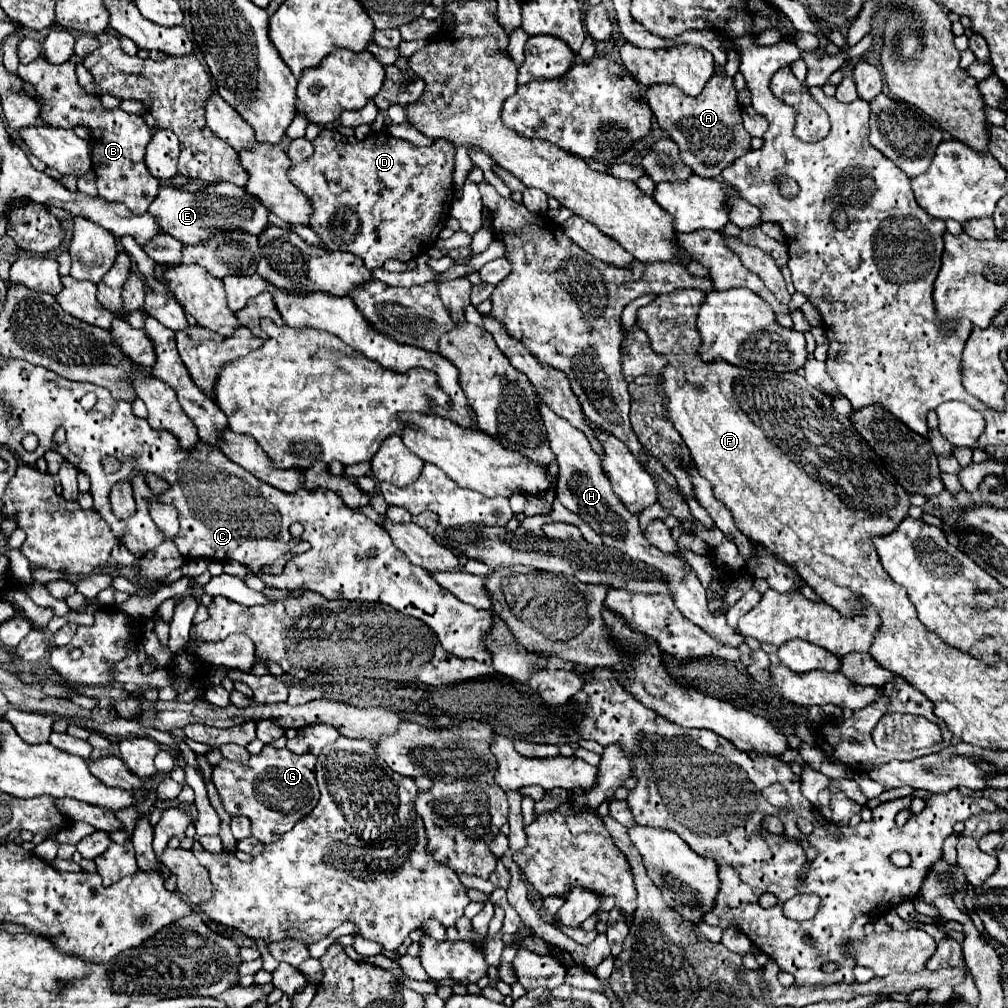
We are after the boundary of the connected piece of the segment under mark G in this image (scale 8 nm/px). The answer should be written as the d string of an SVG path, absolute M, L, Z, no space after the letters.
M264 745L262 753L252 755L248 763L222 761L214 767L212 783L218 789L224 809L230 815L244 815L252 823L252 835L260 843L278 841L318 803L318 785L314 779L314 755L296 755L288 749Z

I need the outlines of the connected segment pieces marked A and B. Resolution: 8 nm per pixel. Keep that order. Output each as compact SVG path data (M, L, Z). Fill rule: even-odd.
M714 73L706 83L706 89L698 97L686 97L674 85L652 85L646 89L646 99L656 115L662 131L676 141L682 161L692 169L694 175L718 179L720 173L732 165L738 157L750 151L750 135L742 125L742 109L738 105L738 91L732 77L726 73Z
M44 55L28 65L18 67L22 81L30 81L40 97L40 117L44 123L62 129L74 129L78 125L90 129L90 147L92 147L92 169L96 173L98 195L112 203L124 203L132 213L146 213L148 205L156 199L160 181L148 173L144 163L144 149L152 139L152 131L146 125L142 115L130 115L122 109L100 109L98 95L88 95L82 91L76 65L62 63L52 65L44 61Z

